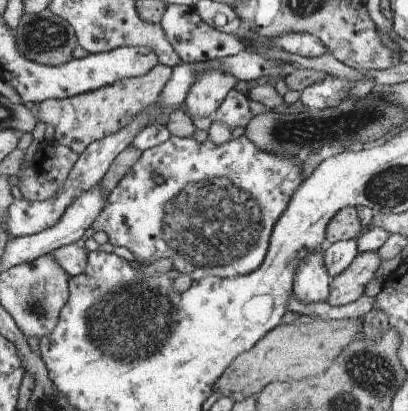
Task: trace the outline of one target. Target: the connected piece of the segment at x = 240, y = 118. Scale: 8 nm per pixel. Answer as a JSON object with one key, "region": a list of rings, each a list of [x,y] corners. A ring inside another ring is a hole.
{"region":[[[232,89],[220,103],[212,119],[227,124],[230,130],[238,128],[238,126],[245,127],[252,120],[248,98]]]}

